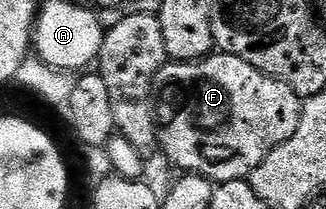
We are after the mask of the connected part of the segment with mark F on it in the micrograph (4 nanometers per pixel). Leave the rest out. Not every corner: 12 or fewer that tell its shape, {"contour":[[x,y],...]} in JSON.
{"contour":[[247,60],[170,61],[185,93],[159,150],[240,182],[299,128],[303,99]]}

